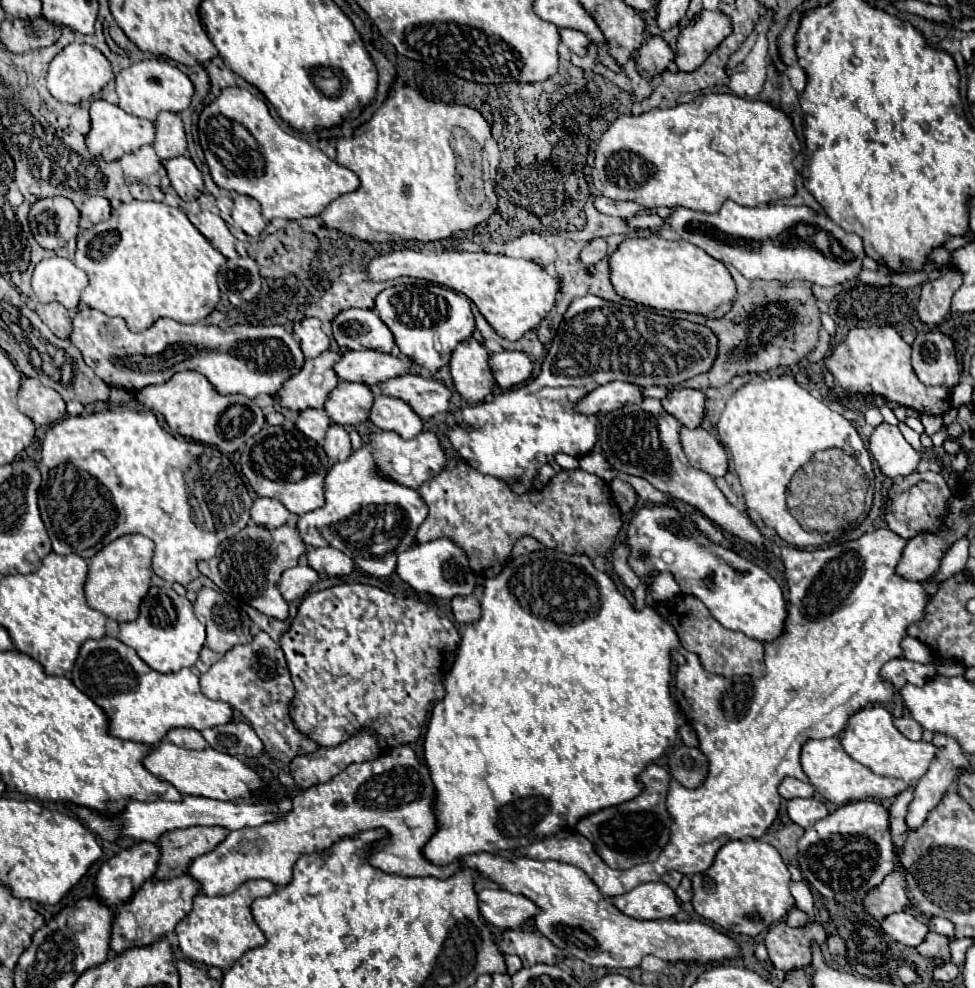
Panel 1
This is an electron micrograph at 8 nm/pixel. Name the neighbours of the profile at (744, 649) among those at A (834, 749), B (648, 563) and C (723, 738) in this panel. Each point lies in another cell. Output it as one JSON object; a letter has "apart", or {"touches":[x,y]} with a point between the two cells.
{"A":"apart","B":{"touches":[717,619]},"C":{"touches":[726,675]}}

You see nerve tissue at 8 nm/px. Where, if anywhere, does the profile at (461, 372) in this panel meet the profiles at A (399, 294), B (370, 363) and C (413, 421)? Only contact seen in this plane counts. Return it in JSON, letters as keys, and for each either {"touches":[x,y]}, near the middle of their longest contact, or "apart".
{"A":{"touches":[457,345]},"B":"apart","C":"apart"}

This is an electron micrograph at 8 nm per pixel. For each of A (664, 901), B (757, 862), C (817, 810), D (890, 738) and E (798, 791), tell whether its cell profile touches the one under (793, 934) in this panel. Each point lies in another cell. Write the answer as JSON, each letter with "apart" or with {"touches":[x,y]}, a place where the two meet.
{"A":"apart","B":{"touches":[772,925]},"C":"apart","D":"apart","E":"apart"}

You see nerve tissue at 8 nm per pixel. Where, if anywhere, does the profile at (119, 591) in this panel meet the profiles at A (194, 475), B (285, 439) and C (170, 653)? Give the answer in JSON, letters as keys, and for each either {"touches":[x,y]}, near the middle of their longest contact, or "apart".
{"A":{"touches":[127,534]},"B":"apart","C":{"touches":[138,609]}}

